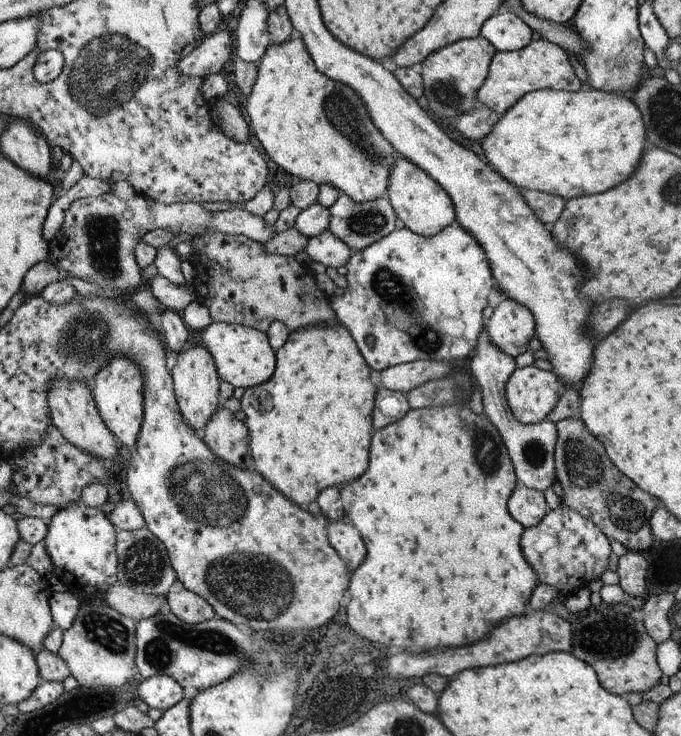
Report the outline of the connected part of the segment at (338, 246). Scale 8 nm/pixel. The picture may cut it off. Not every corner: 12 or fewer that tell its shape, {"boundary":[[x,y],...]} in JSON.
{"boundary":[[328,229],[305,250],[326,268],[345,266],[354,250]]}

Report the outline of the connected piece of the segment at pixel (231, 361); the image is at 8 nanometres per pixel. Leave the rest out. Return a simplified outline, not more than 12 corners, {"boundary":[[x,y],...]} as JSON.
{"boundary":[[213,322],[196,334],[234,388],[275,371],[267,333]]}

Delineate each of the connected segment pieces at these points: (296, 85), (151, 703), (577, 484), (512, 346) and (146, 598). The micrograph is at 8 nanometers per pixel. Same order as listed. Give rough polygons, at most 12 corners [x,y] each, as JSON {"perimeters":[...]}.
{"perimeters":[[[296,33],[246,104],[266,154],[354,202],[399,154]],[[165,674],[145,679],[138,696],[149,708],[165,711],[188,694]],[[580,418],[555,425],[562,504],[628,551],[661,500],[613,465]],[[506,297],[486,321],[491,341],[516,358],[535,336],[532,311]],[[116,583],[101,597],[136,622],[166,609],[166,595]]]}

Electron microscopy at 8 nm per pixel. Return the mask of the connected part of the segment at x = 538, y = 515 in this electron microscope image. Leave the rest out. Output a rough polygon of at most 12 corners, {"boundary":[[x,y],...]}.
{"boundary":[[519,484],[508,510],[527,529],[549,511],[543,492]]}

